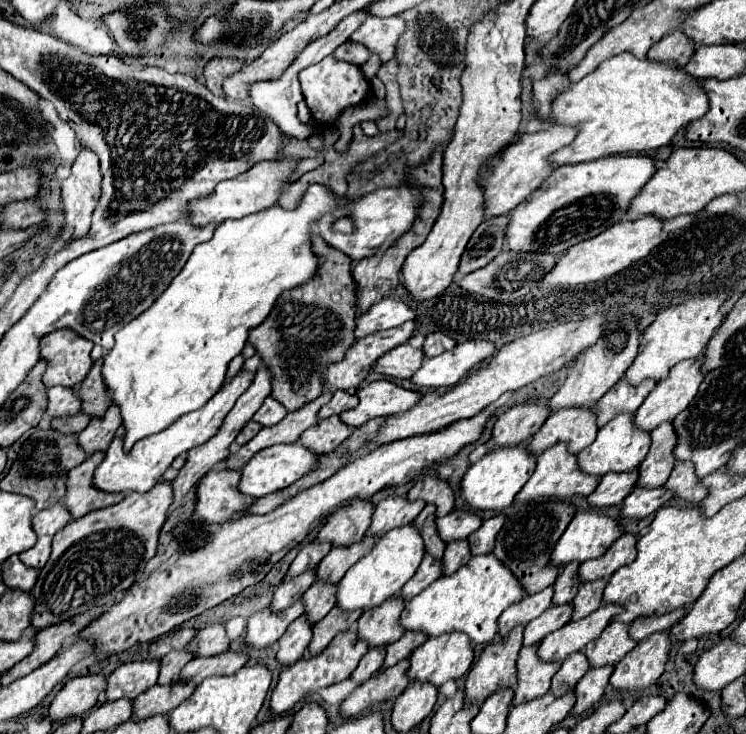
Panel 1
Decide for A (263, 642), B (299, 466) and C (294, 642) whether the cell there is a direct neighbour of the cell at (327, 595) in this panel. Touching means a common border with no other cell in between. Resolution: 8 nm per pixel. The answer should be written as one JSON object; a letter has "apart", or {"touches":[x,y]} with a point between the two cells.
{"A":{"touches":[303,606]},"B":"apart","C":{"touches":[307,620]}}

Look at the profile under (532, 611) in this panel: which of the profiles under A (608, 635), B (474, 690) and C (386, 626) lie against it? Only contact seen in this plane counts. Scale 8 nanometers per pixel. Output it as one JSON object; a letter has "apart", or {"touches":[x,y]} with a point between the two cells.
{"A":"apart","B":{"touches":[509,632]},"C":"apart"}

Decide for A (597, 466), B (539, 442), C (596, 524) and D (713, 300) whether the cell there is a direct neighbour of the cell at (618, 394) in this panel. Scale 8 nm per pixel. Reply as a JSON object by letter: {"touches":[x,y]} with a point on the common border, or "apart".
{"A":{"touches":[614,417]},"B":{"touches":[594,416]},"C":"apart","D":{"touches":[640,383]}}

